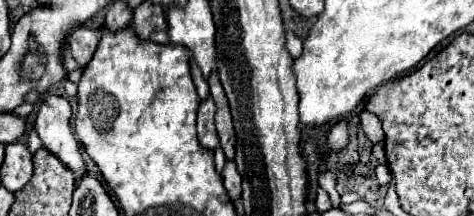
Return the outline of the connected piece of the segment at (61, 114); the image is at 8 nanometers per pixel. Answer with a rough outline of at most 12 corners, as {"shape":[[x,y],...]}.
{"shape":[[42,93],[34,127],[76,181],[86,173],[70,103]]}

